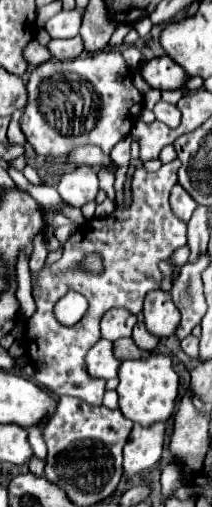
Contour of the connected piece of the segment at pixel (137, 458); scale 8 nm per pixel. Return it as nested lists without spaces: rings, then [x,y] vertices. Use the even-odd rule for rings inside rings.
[[[135,424],[123,448],[125,474],[135,476],[151,468],[161,458],[163,438],[165,438],[165,424],[153,424],[149,428]]]

